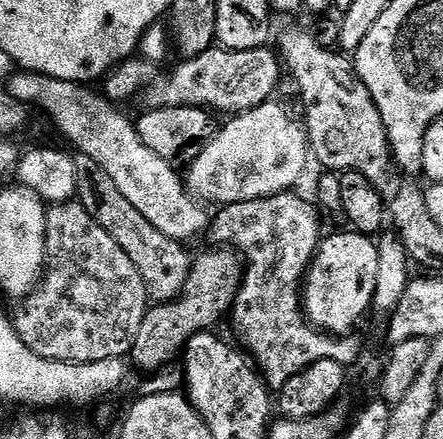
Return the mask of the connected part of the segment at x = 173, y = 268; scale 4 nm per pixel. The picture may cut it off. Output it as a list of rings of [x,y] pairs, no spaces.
[[[77,155],[74,161],[75,199],[88,211],[90,218],[94,218],[94,222],[98,222],[98,226],[102,226],[102,230],[106,230],[106,234],[110,234],[110,238],[114,238],[114,242],[118,242],[118,246],[126,250],[130,262],[134,262],[138,269],[138,274],[142,274],[142,282],[146,282],[149,301],[175,300],[180,295],[182,286],[186,286],[186,278],[192,269],[193,257],[188,256],[187,250],[184,249],[187,247],[179,240],[171,240],[160,230],[154,230],[154,226],[150,226],[150,222],[146,222],[146,218],[142,218],[142,214],[138,214],[134,206],[130,206],[122,190],[114,186],[110,174],[106,174],[106,170],[102,170],[102,166],[94,162],[94,158]]]

